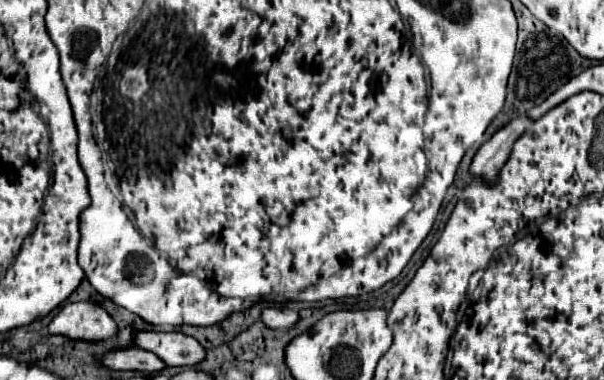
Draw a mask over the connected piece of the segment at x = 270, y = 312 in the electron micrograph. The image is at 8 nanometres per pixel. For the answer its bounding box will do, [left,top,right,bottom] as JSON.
[262,306,300,330]

